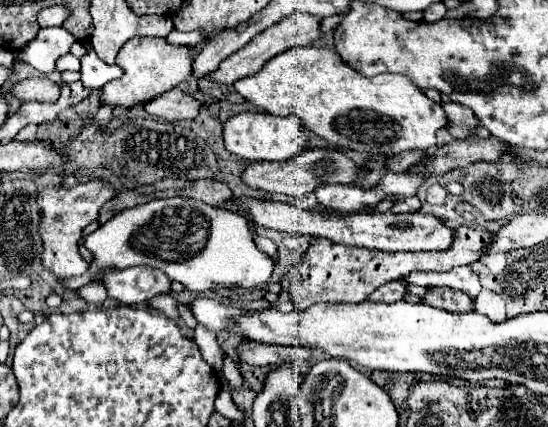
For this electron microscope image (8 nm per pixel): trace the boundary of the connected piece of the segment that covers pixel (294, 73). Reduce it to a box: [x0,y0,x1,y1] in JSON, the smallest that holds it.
[234,48,448,154]

